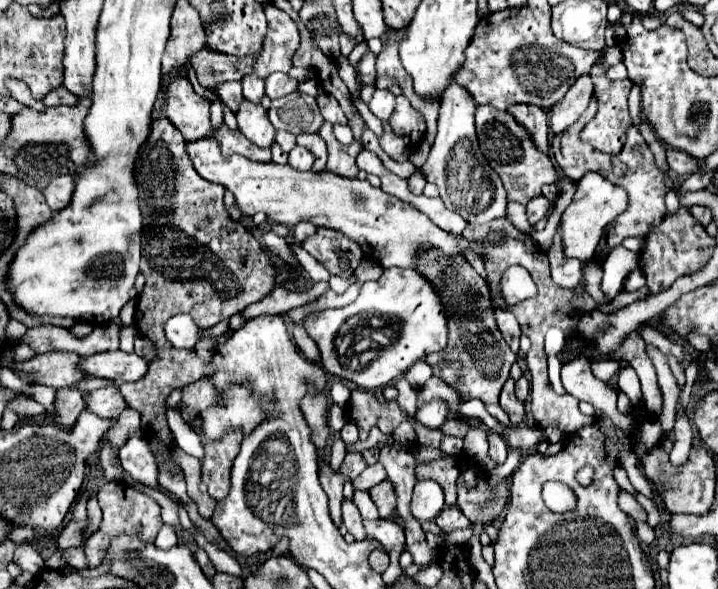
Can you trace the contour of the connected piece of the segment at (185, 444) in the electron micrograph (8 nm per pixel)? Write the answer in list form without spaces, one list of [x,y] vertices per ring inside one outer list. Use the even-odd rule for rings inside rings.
[[[169,409],[167,411],[167,423],[169,423],[169,429],[171,433],[175,435],[175,443],[179,449],[183,449],[187,455],[195,457],[195,459],[203,459],[205,455],[205,449],[203,449],[203,443],[201,439],[197,437],[197,433],[193,433],[193,429],[187,427],[187,423],[183,423],[181,415],[177,409]]]

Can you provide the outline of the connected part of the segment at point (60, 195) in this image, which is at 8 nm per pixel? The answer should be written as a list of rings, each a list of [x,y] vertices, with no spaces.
[[[61,175],[43,189],[45,201],[53,211],[61,211],[71,203],[71,197],[75,191],[75,179],[77,175]]]

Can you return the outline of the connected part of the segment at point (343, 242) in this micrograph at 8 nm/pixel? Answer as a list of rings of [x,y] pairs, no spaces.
[[[317,229],[317,235],[305,239],[303,249],[337,277],[351,277],[363,257],[357,243],[351,243],[351,239],[339,235],[339,231],[325,229]]]

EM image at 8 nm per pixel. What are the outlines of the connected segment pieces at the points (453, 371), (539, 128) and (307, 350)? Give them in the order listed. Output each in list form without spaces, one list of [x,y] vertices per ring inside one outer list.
[[[469,311],[465,315],[459,315],[459,321],[451,321],[451,335],[449,335],[449,347],[445,347],[441,353],[429,355],[427,361],[433,369],[435,377],[441,377],[447,383],[455,383],[463,399],[481,399],[487,405],[487,411],[503,425],[511,425],[507,413],[499,405],[499,393],[509,379],[509,369],[517,361],[517,353],[509,349],[509,345],[503,341],[503,337],[497,333],[497,329],[487,331],[485,321],[491,317],[491,311],[485,311],[481,317],[475,315],[475,311]]]
[[[515,105],[509,109],[509,113],[519,119],[519,125],[527,129],[531,135],[535,147],[549,155],[549,125],[547,125],[547,113],[539,107],[531,105]]]
[[[299,323],[294,324],[293,337],[304,357],[313,362],[320,362],[320,352],[316,343],[309,337],[304,327]]]

